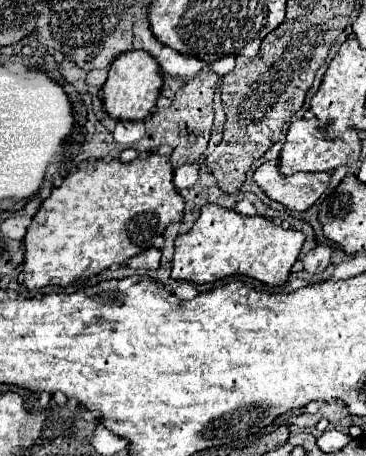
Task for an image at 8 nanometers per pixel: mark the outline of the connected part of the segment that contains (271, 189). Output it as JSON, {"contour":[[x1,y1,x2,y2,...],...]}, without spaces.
{"contour":[[269,160,255,170,253,180,271,200,281,202,293,212,305,212,329,188,331,174,329,172,315,172,315,174,299,172,293,176,283,176,279,172,277,160]]}

